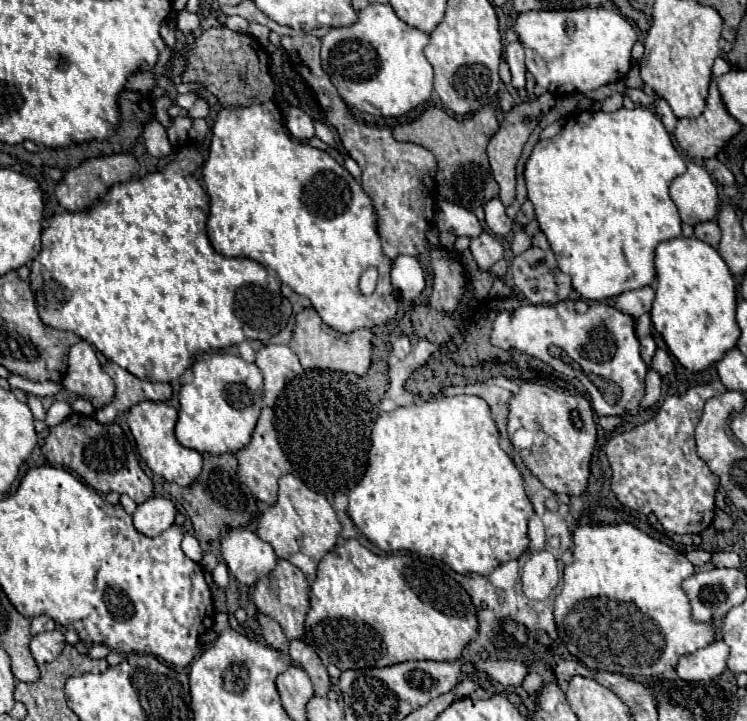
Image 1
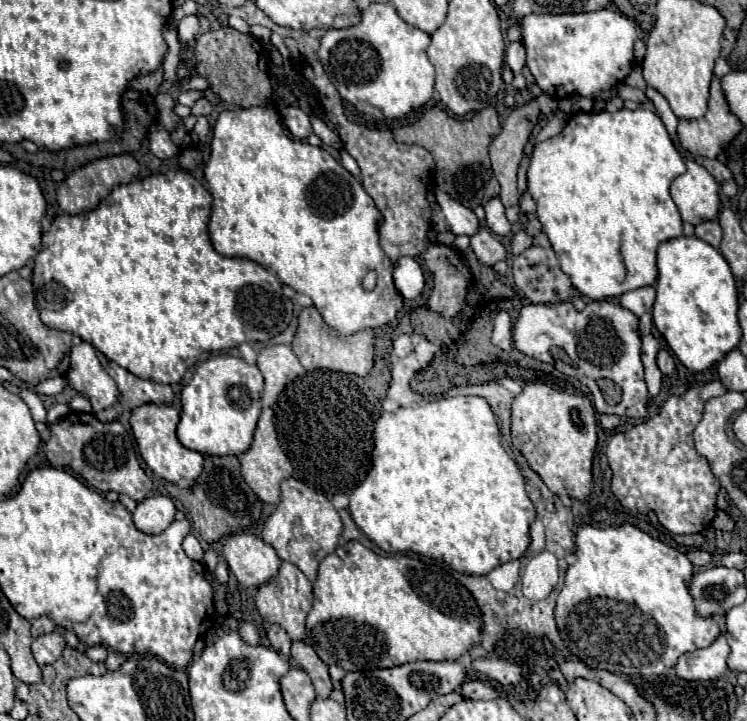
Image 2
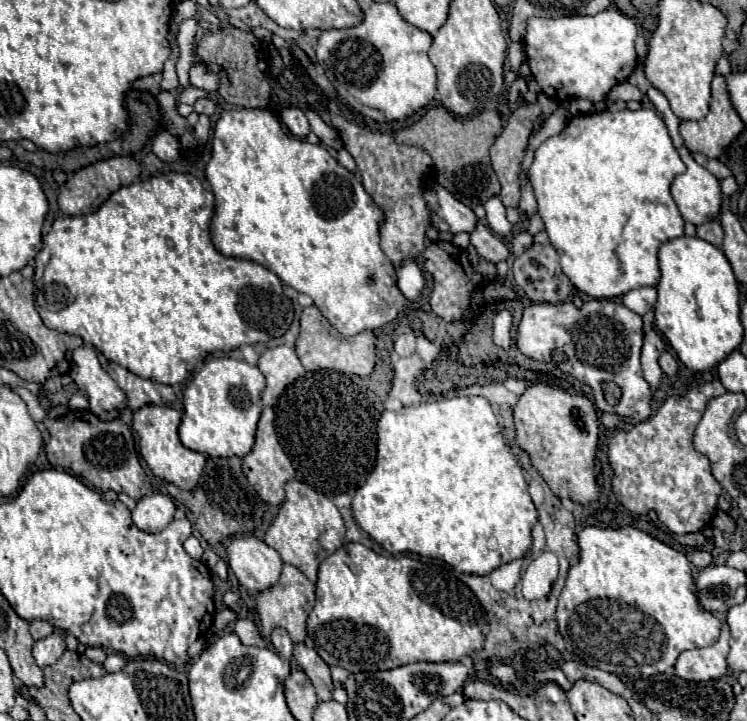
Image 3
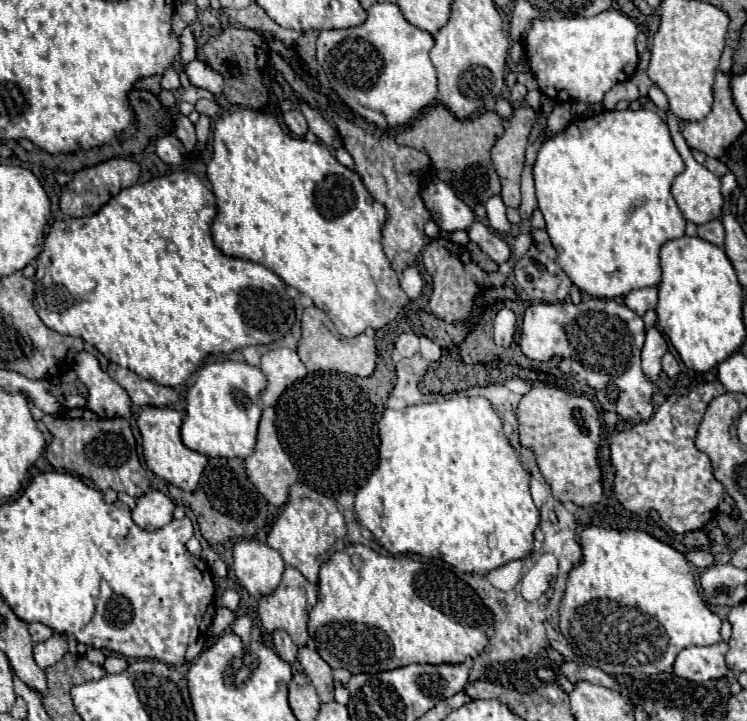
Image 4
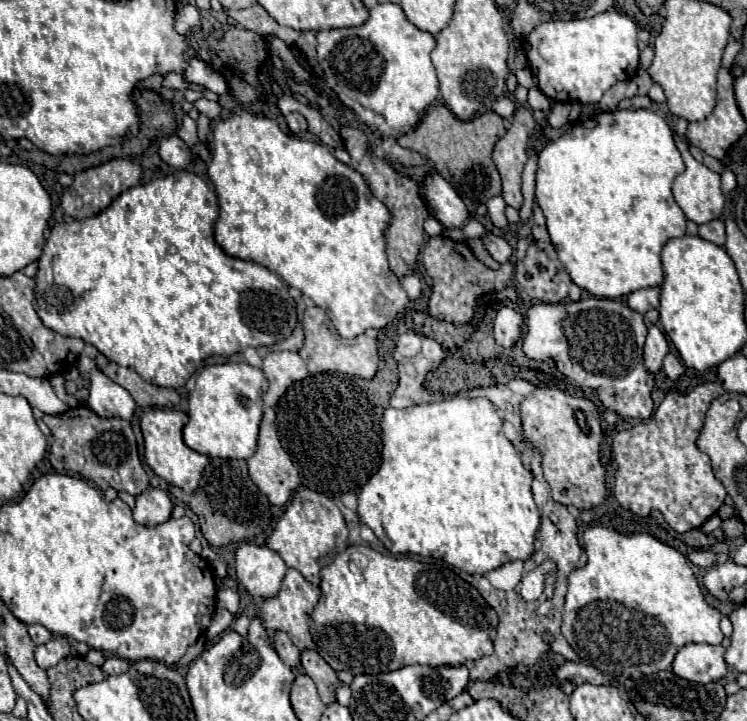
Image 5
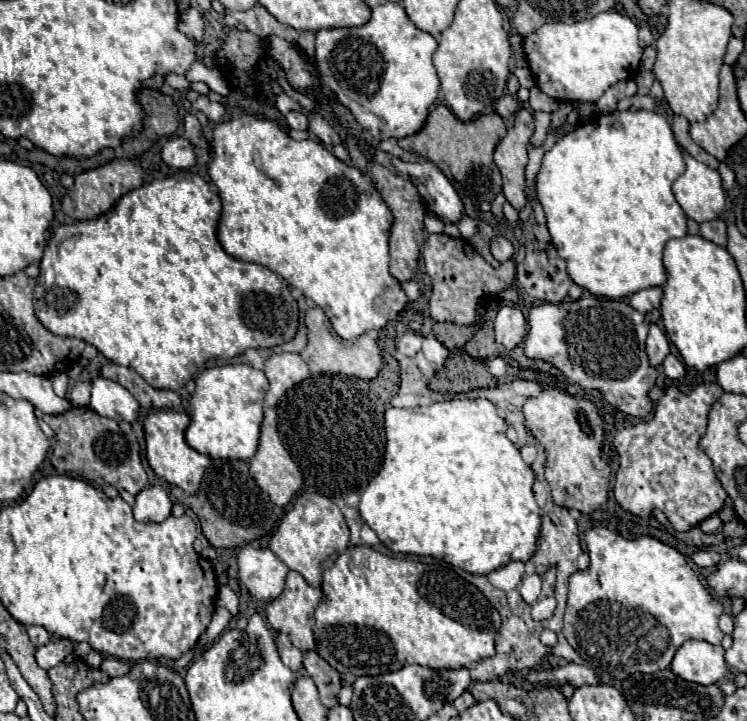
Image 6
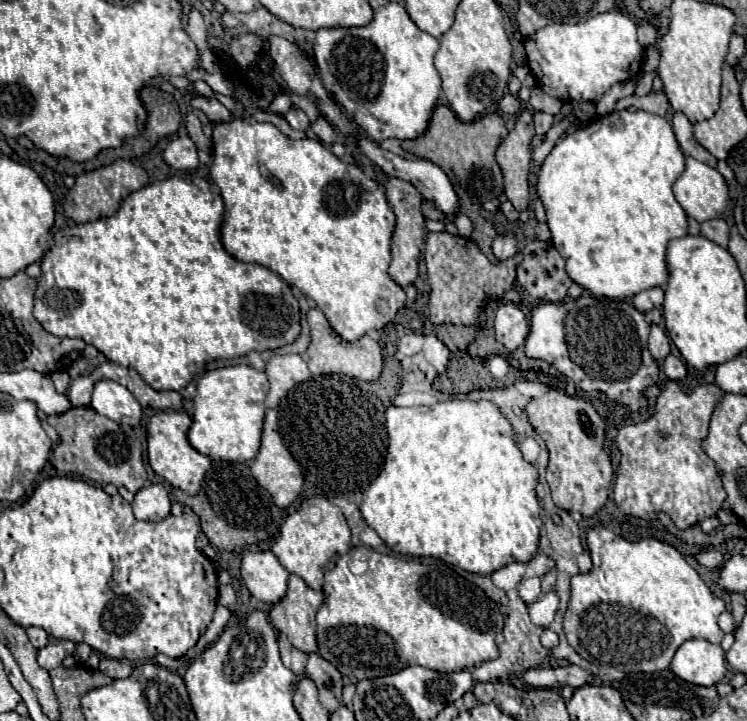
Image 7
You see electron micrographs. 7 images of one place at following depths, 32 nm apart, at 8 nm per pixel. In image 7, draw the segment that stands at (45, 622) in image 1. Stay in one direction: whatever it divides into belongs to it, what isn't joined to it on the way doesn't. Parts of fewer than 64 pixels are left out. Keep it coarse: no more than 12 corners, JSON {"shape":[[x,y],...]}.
{"shape":[[26,628],[34,648],[42,648],[50,642],[44,628]]}

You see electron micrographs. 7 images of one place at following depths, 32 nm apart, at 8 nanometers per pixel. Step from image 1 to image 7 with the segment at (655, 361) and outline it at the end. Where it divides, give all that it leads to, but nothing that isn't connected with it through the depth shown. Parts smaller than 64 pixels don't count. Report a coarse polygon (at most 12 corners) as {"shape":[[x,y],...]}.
{"shape":[[674,354],[664,360],[664,374],[670,380],[686,376],[686,366]]}

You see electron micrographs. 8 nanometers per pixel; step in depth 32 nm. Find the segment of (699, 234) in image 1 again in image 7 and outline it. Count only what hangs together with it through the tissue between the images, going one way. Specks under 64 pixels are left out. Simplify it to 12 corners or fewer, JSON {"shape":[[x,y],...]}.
{"shape":[[724,220],[702,222],[704,238],[728,246],[728,224]]}

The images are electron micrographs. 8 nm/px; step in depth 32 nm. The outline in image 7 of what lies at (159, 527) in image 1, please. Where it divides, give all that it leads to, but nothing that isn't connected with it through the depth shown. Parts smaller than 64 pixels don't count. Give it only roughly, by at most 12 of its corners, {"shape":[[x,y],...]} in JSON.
{"shape":[[148,484],[132,502],[144,522],[164,520],[170,498],[162,484]]}

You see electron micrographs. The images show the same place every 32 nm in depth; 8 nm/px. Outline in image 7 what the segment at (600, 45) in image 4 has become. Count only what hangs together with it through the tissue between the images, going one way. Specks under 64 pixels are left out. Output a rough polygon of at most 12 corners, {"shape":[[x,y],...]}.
{"shape":[[622,12],[526,38],[540,88],[594,102],[638,74],[644,48]]}

